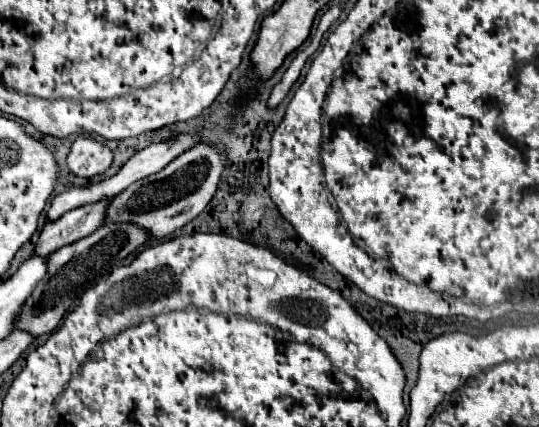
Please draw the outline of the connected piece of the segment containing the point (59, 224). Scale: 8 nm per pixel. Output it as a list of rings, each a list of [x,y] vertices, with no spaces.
[[[101,198],[101,202],[79,206],[77,210],[69,210],[65,212],[65,216],[47,222],[35,246],[35,254],[47,256],[67,244],[73,244],[79,238],[85,238],[87,234],[93,234],[93,230],[97,230],[105,222],[109,200],[113,198]]]

